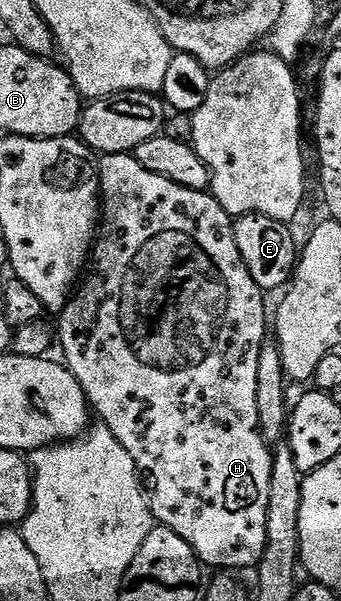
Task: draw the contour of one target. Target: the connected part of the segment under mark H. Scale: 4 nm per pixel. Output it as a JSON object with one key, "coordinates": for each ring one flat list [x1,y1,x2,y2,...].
{"coordinates":[[133,153,105,155,105,157,97,163,97,168,98,184,100,187,100,225,96,230,96,241,92,247,92,257,89,259,88,269,85,271,84,277,80,282,81,289,71,297,70,303,68,303,57,315,56,338,60,346,62,342,63,356,61,355,61,357,64,359,65,366,72,372,72,376,76,376,80,388,84,388,86,400,90,404,91,411,93,411,97,417,98,414,102,417,99,418,101,425,106,426,112,432,112,436,116,436,116,440,120,440,120,444,124,444,124,452,128,452,128,456,132,456,132,460,138,466,139,471,145,475,144,482,148,487,150,511,154,513,155,523,172,528,172,532,176,532,176,536,181,536,182,539,188,540,188,544,192,544,192,552,196,552,196,556,203,567,210,568,210,566,218,566,214,568,221,568,226,572,239,572,238,570,244,569,245,566,250,566,250,568,257,567,258,561,262,558,262,553,266,547,268,488,272,484,272,464,274,463,271,447,264,440,262,429,260,428,260,416,256,412,256,364,260,364,260,352,263,346,267,345,268,342,268,310,266,314,266,302,264,300,264,298,266,298,265,291,260,289,256,284,256,280,252,280,252,272,248,272,248,268,240,256,240,248,236,248,236,236,234,235,234,222,232,221,232,216,216,199,214,199,213,193,204,190,184,188,180,184,176,184,164,176,156,176,152,172,148,172,144,168,144,164,137,162,137,160,134,159]]}

